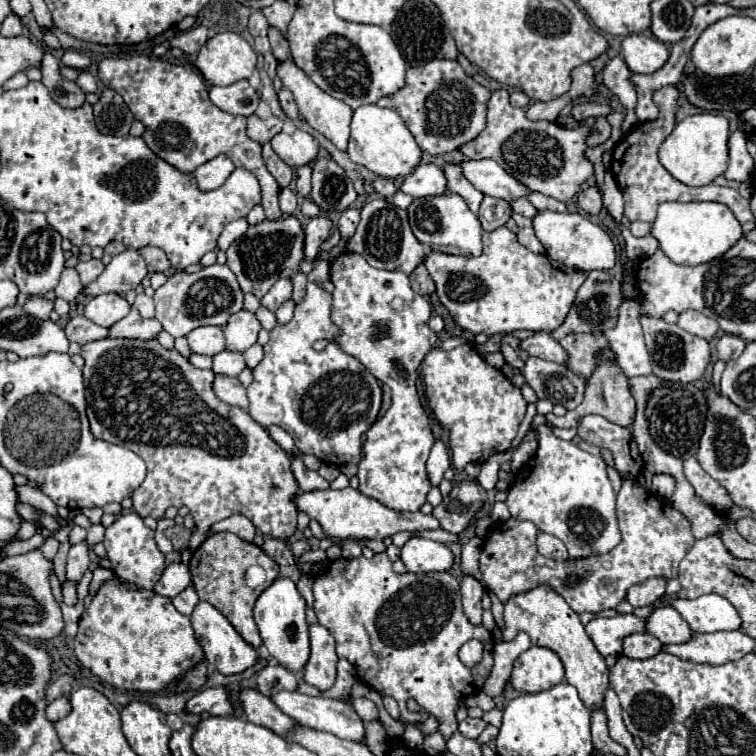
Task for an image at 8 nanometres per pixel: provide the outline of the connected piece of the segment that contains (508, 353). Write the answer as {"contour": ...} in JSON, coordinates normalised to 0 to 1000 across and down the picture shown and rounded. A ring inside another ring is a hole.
{"contour":[[[668,455],[665,460],[663,460],[663,466],[665,466],[665,471],[668,471],[668,479],[671,481],[676,481],[679,487],[684,487],[684,489],[689,489],[692,487],[692,476],[684,471],[684,466],[673,458],[673,455]]]}

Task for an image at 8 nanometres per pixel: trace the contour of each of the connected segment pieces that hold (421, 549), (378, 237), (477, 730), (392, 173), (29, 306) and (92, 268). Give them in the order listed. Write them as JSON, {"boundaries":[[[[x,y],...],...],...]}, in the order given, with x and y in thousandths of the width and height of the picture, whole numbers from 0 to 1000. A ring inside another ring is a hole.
{"boundaries":[[[[546,709],[530,725],[530,743],[541,757],[586,757],[599,749],[599,733],[583,717]]],[[[499,262],[478,275],[478,294],[467,315],[462,315],[459,320],[459,333],[480,339],[493,354],[530,357],[536,362],[544,362],[549,352],[562,341],[562,323],[557,323],[544,307],[538,278],[525,275],[520,267],[509,262]]],[[[615,950],[612,955],[607,955],[607,968],[618,976],[631,976],[642,960],[644,958],[636,950]]],[[[483,138],[467,146],[464,159],[464,183],[459,204],[467,214],[483,220],[485,225],[509,233],[509,235],[525,235],[525,233],[541,233],[546,222],[557,214],[557,196],[552,193],[549,183],[544,180],[541,169],[530,159],[530,153],[522,146],[501,143],[499,138]]],[[[46,392],[46,394],[38,394],[36,402],[30,405],[30,410],[46,421],[54,421],[54,423],[65,423],[65,413],[70,410],[70,399],[60,397],[57,392]]],[[[126,341],[102,349],[102,360],[104,360],[104,368],[107,368],[110,376],[123,373],[123,370],[136,360],[136,354],[139,354],[136,347],[134,347],[134,344],[126,344]]]]}

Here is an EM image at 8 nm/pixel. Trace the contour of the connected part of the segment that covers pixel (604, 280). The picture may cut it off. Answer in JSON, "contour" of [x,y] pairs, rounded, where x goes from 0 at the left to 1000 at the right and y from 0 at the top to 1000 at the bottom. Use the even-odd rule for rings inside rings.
{"contour":[[[779,360],[774,373],[769,376],[769,381],[763,384],[763,394],[761,402],[755,405],[755,413],[750,415],[747,426],[729,439],[729,444],[734,450],[742,450],[750,442],[758,439],[776,439],[776,442],[790,442],[790,439],[800,439],[806,434],[813,431],[816,423],[816,407],[819,407],[819,397],[824,397],[824,392],[819,392],[819,370],[811,368],[806,360]]]}

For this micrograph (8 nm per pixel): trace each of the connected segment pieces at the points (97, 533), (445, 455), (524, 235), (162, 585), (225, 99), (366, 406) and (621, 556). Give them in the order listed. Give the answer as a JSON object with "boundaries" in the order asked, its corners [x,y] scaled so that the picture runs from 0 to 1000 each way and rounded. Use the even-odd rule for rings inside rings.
{"boundaries":[[[[126,693],[115,701],[115,720],[118,722],[126,722],[131,717],[136,717],[136,709],[139,709],[139,698],[134,693]]],[[[578,582],[570,601],[567,601],[567,608],[565,608],[565,630],[567,630],[567,638],[573,643],[581,643],[581,638],[586,635],[586,624],[597,616],[594,611],[594,595],[591,590]]],[[[679,283],[679,288],[681,288],[684,299],[687,299],[687,304],[684,304],[684,315],[687,315],[687,320],[689,320],[694,328],[700,328],[702,333],[718,336],[721,328],[718,328],[718,323],[710,317],[710,312],[708,312],[708,307],[705,307],[702,288],[694,288],[694,286],[687,286],[687,283]]],[[[237,743],[237,746],[224,746],[216,757],[216,762],[210,765],[210,770],[205,772],[205,783],[221,791],[231,791],[237,783],[242,783],[245,778],[253,775],[253,759],[250,751]]],[[[316,106],[303,114],[279,114],[276,130],[295,148],[316,153],[332,153],[343,138],[343,124],[327,106]]],[[[425,344],[409,362],[406,362],[406,389],[398,402],[390,405],[390,418],[380,429],[366,429],[358,437],[356,452],[348,458],[351,471],[348,476],[335,487],[335,505],[327,513],[329,524],[329,548],[345,561],[366,561],[374,569],[380,569],[390,590],[401,601],[414,601],[422,608],[443,616],[454,616],[459,611],[475,614],[478,608],[478,582],[480,574],[488,569],[488,563],[496,558],[499,545],[504,540],[504,511],[499,500],[467,471],[456,468],[443,447],[448,444],[448,434],[443,434],[438,423],[438,389],[430,386],[419,373],[435,370],[435,344]],[[417,450],[433,450],[435,455],[430,463],[419,466],[414,460]]],[[[776,548],[769,553],[763,574],[769,582],[800,593],[811,601],[813,619],[824,635],[821,648],[816,651],[816,688],[824,712],[808,730],[766,741],[734,743],[710,730],[710,696],[705,690],[681,685],[660,690],[642,712],[634,743],[642,775],[655,783],[663,796],[671,796],[676,788],[692,786],[710,775],[729,775],[763,812],[808,807],[827,794],[827,786],[837,772],[845,772],[864,762],[896,765],[898,743],[911,730],[914,720],[919,720],[911,688],[901,677],[888,672],[888,667],[845,640],[843,632],[851,624],[853,614],[835,577],[835,566],[806,558],[792,548]]]]}

